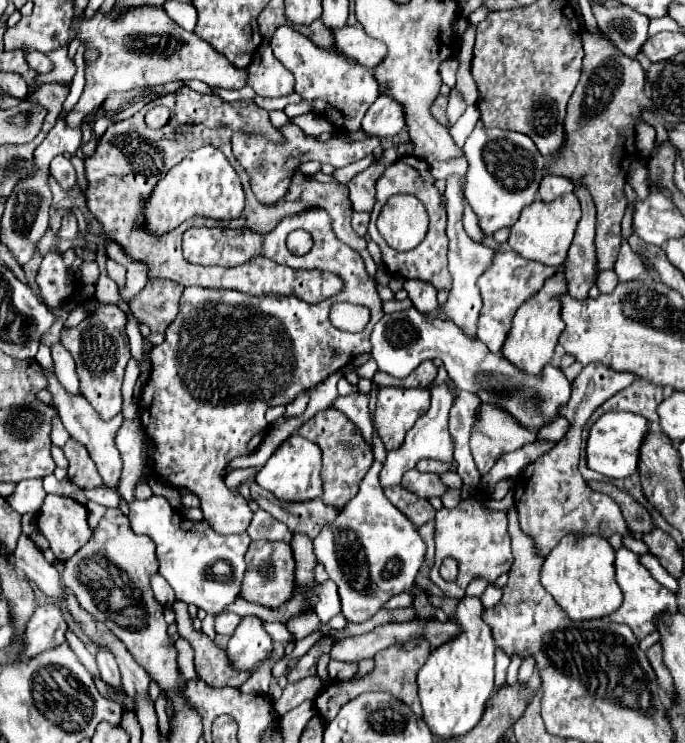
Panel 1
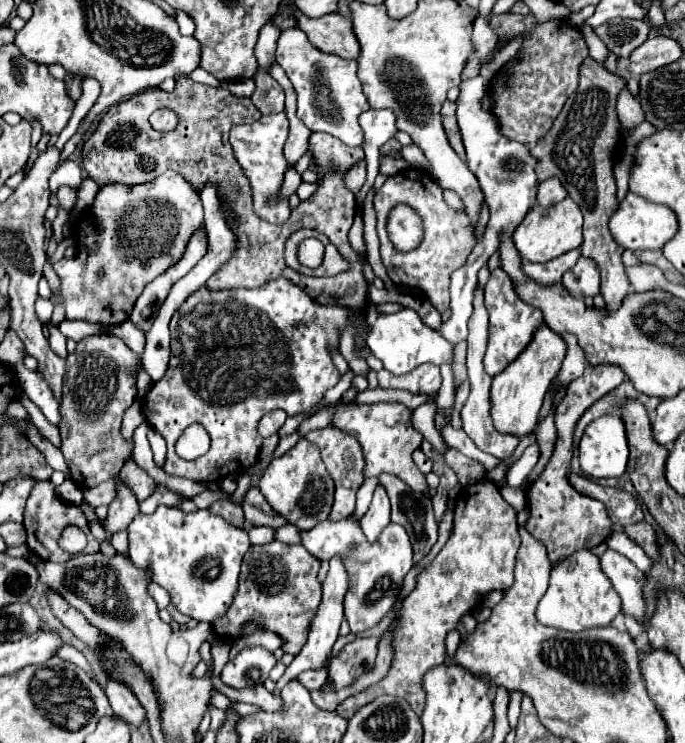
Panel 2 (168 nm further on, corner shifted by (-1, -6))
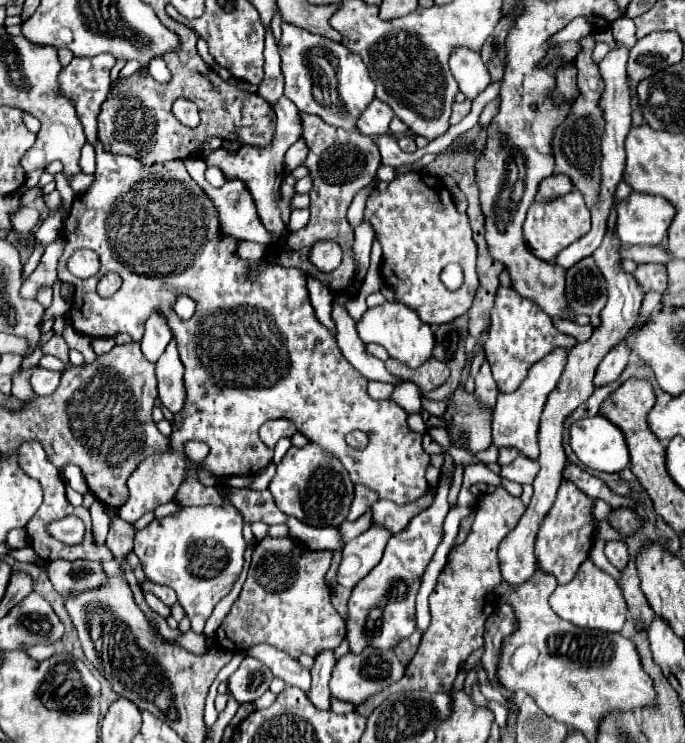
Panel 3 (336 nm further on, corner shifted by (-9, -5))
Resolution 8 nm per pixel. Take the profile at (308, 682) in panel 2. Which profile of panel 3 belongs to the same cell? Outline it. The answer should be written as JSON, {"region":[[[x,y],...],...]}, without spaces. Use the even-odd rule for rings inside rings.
{"region":[[[257,646],[257,648],[249,648],[247,652],[249,652],[249,656],[255,656],[257,660],[263,660],[271,668],[273,676],[285,680],[287,686],[297,686],[303,692],[307,692],[311,688],[309,670],[303,668],[297,660],[293,660],[285,652],[273,648],[273,646]]]}

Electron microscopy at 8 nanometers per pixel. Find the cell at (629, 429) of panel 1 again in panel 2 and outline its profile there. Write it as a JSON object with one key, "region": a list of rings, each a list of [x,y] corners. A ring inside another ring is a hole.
{"region":[[[603,415],[591,421],[579,441],[579,463],[593,479],[621,477],[629,459],[625,425],[619,415]]]}

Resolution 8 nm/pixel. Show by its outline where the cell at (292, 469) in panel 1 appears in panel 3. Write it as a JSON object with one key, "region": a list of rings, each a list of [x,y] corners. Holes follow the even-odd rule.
{"region":[[[315,442],[307,444],[305,448],[289,448],[289,452],[277,464],[277,474],[271,480],[269,490],[281,512],[311,526],[339,526],[347,518],[349,504],[353,500],[353,484],[341,460],[319,448]]]}

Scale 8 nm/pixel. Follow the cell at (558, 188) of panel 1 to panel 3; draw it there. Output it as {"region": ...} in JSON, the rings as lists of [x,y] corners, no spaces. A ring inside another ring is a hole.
{"region":[[[557,174],[557,176],[549,176],[545,178],[541,184],[539,184],[539,190],[537,190],[537,196],[535,200],[539,202],[547,202],[547,200],[555,200],[559,196],[565,196],[567,192],[573,190],[573,184],[567,176],[563,174]]]}

